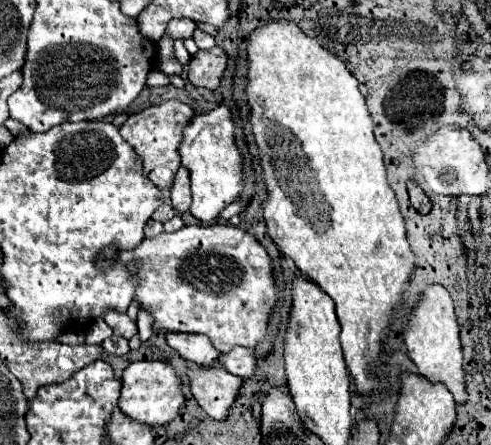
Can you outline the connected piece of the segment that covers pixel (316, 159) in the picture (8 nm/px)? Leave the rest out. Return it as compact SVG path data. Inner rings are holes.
M269 20L269 26L259 26L247 36L247 76L245 76L245 80L247 80L245 92L247 92L247 106L249 106L249 124L251 124L255 144L259 148L261 178L263 178L263 184L267 190L267 200L263 202L263 218L267 222L267 234L279 246L281 254L291 258L305 276L309 276L315 284L321 286L323 292L327 292L333 298L335 310L337 310L337 320L341 324L339 340L341 340L341 348L345 354L345 362L349 366L349 372L355 380L357 390L361 394L369 394L369 390L367 390L369 368L377 360L379 344L383 342L385 334L389 332L391 312L403 298L403 292L407 290L409 276L415 268L415 256L405 238L405 222L399 212L397 198L385 180L383 154L373 136L373 122L367 112L365 98L357 88L357 80L351 76L351 72L345 68L345 64L337 56L327 52L323 46L319 46L319 42L315 38L309 38L305 32L301 32L301 28L297 28L297 24L293 24L291 20Z

